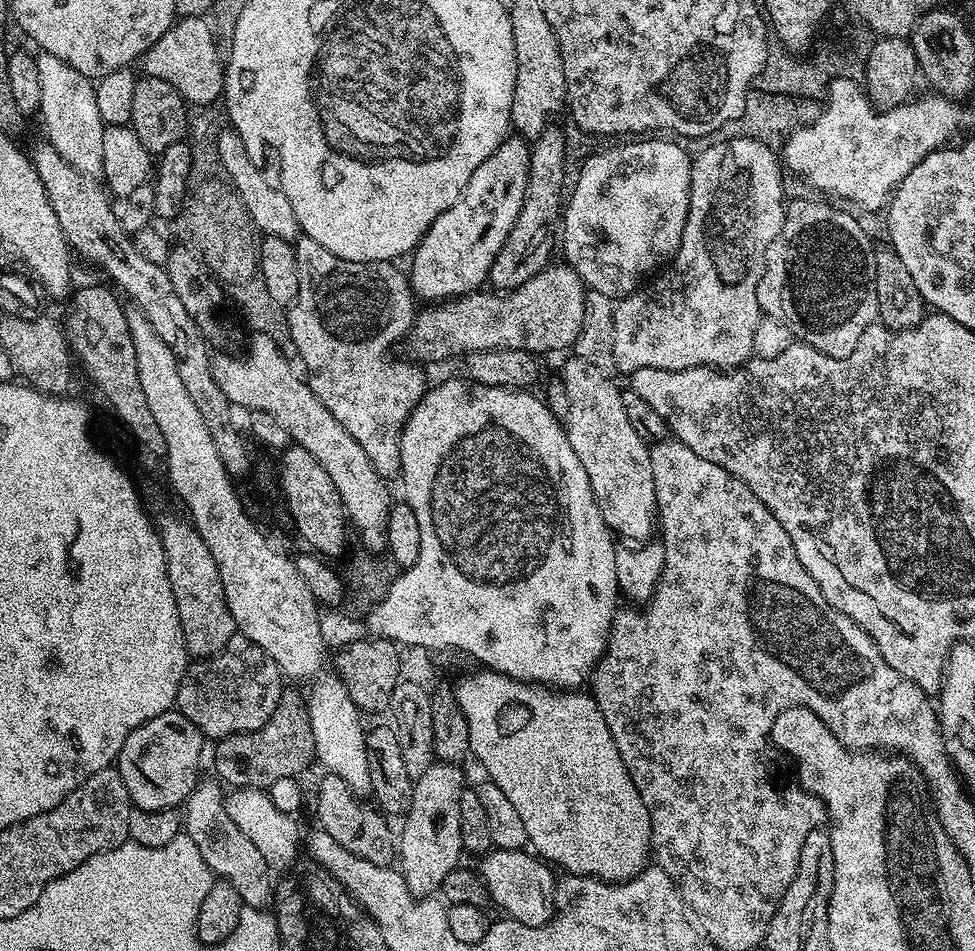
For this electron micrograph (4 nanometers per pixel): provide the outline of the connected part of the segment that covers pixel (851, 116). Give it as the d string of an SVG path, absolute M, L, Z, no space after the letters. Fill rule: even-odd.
M853 79L833 80L823 104L824 109L809 124L801 123L787 133L782 164L789 173L792 171L794 175L809 180L814 187L825 188L828 192L837 192L853 200L853 205L867 210L883 209L906 174L910 174L922 158L940 148L936 140L924 140L924 148L920 148L920 120L908 120L908 116L904 116L903 104L877 110L867 91Z

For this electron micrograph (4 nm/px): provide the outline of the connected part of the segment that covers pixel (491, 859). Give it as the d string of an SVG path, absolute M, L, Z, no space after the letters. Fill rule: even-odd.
M496 848L483 857L485 860L478 867L478 872L484 885L488 887L488 895L493 905L501 904L511 919L537 928L539 924L548 923L554 915L556 880L552 876L553 869L543 859L535 855L527 856L526 853L524 850Z

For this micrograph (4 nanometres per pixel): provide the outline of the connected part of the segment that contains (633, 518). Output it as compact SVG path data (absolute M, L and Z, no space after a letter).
M587 358L568 360L564 369L558 372L566 386L568 399L568 441L586 470L592 496L609 529L617 537L625 536L628 539L625 541L640 542L648 538L643 536L650 535L652 528L654 532L654 521L658 516L649 445L634 434L634 426L630 426L626 419L621 391L600 372L603 371Z

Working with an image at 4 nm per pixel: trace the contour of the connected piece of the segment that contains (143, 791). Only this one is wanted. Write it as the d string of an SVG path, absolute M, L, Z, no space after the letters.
M179 710L158 714L135 728L114 761L133 805L146 811L183 805L201 779L200 755L204 744L206 737Z

